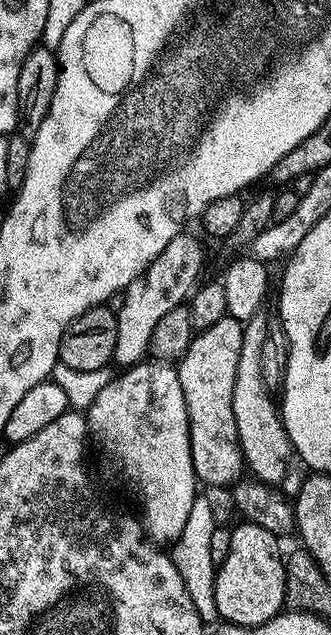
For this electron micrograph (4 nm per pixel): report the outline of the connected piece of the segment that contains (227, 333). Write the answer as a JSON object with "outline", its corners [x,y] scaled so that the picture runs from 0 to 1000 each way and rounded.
{"outline":[[[680,496],[634,517],[595,521],[562,557],[538,570],[544,606],[568,647],[574,715],[607,764],[701,765],[743,743],[719,671],[707,671],[707,589],[719,589],[719,556],[731,551],[734,524],[734,509]]]}

